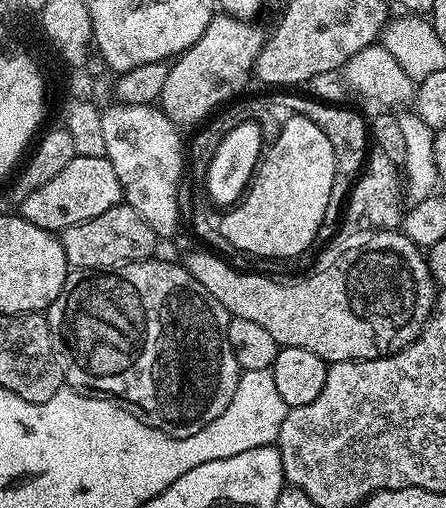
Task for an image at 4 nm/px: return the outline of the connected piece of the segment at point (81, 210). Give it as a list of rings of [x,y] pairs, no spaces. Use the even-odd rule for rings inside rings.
[[[73,155],[72,161],[56,177],[50,178],[50,182],[43,186],[38,186],[38,190],[30,190],[30,194],[19,201],[18,214],[26,222],[42,226],[42,230],[59,234],[78,222],[86,222],[90,218],[98,218],[98,214],[106,214],[106,210],[123,200],[123,188],[108,157],[86,158]]]

